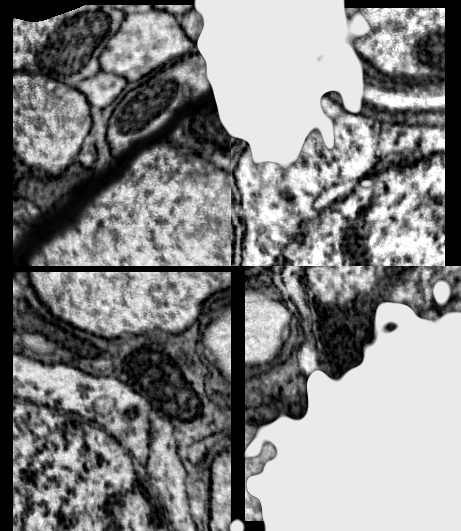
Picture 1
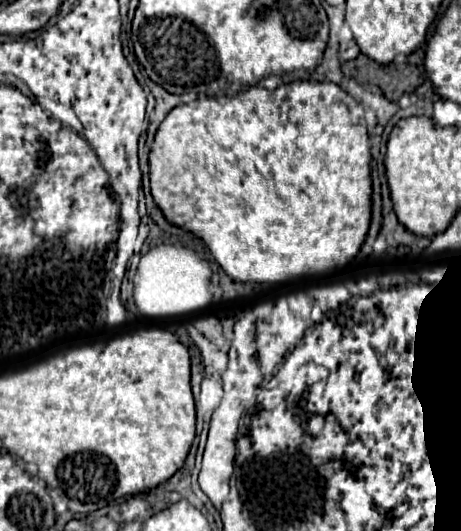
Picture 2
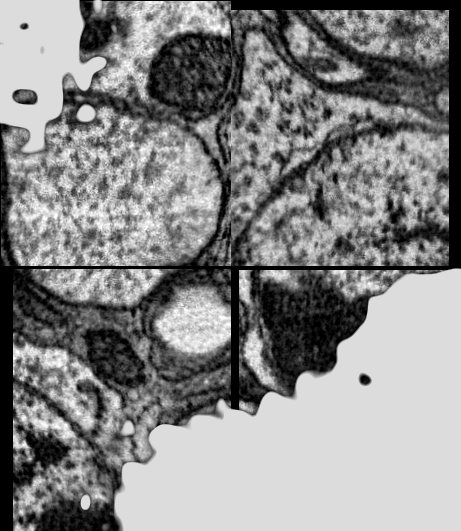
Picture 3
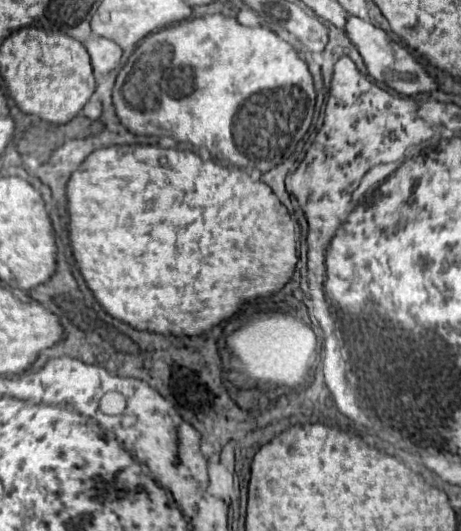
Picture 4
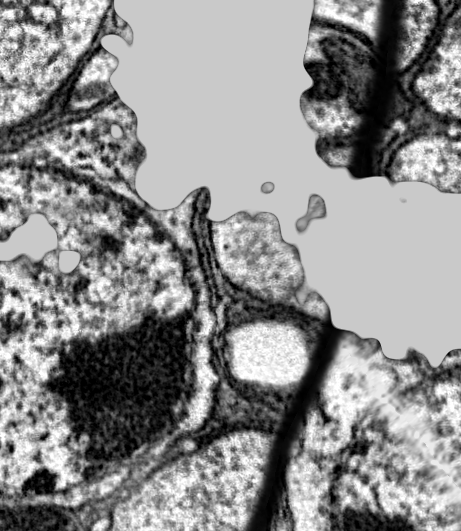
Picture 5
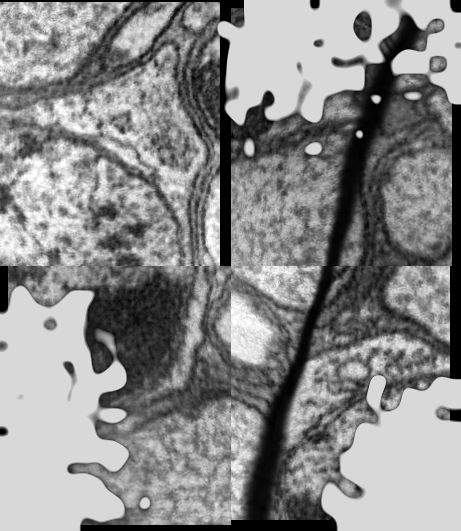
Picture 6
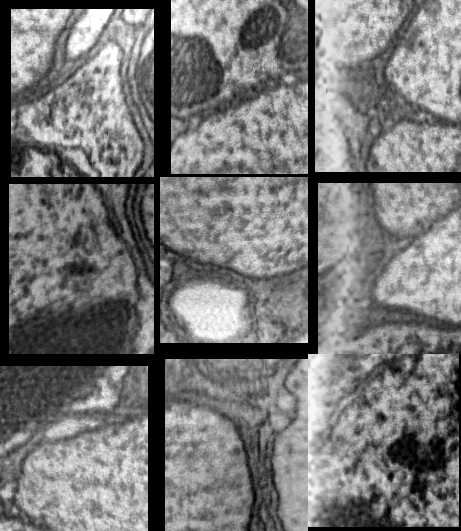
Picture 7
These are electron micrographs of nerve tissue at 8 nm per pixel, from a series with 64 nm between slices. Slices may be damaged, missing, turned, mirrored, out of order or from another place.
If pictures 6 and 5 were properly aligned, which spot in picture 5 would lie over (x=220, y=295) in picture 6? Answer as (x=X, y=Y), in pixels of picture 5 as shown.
(x=228, y=327)

